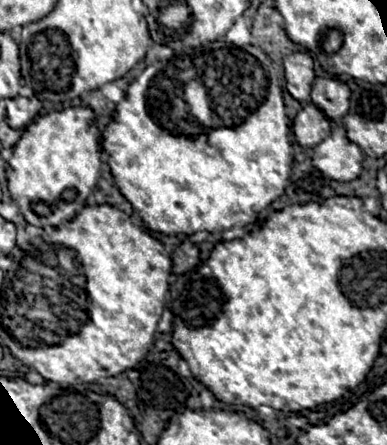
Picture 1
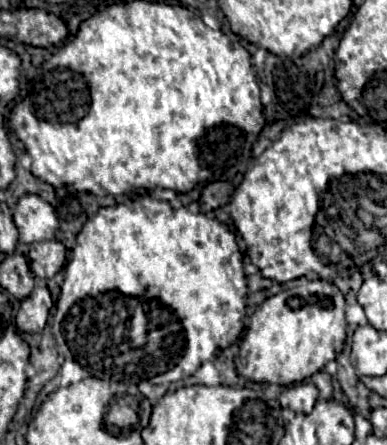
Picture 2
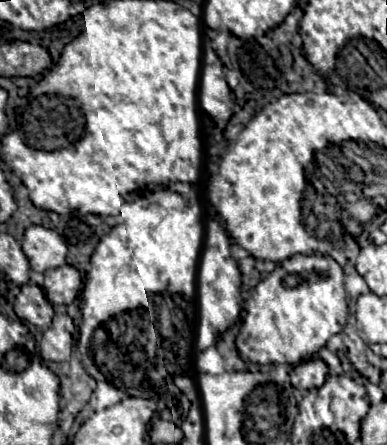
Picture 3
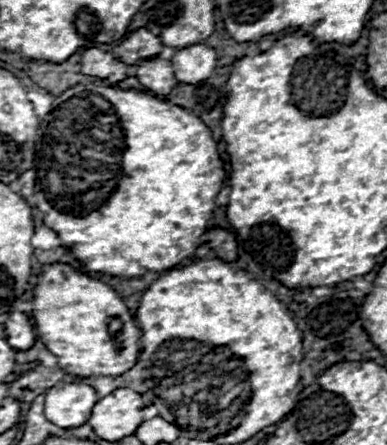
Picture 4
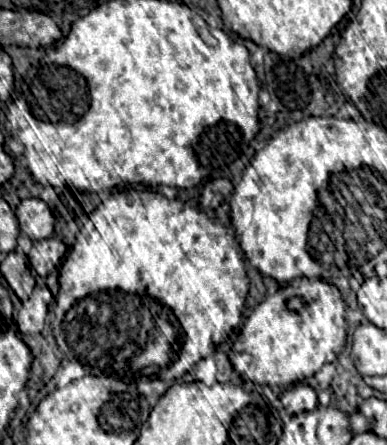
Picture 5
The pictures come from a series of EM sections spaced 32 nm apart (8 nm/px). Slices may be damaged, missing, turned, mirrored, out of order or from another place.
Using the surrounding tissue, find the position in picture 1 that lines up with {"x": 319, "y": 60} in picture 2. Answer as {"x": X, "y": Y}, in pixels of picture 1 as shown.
{"x": 151, "y": 423}

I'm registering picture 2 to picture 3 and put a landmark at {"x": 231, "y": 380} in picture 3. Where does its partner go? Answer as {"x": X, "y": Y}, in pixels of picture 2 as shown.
{"x": 223, "y": 394}

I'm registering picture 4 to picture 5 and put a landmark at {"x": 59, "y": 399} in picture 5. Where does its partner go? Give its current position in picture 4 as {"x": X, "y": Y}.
{"x": 14, "y": 91}

